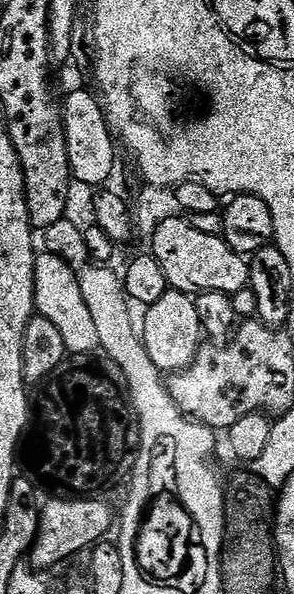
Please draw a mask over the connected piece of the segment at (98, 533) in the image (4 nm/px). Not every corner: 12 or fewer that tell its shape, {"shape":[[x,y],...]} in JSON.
{"shape":[[59,498],[43,513],[29,564],[55,568],[108,535],[103,498]]}

